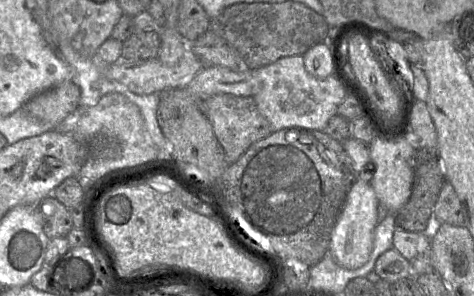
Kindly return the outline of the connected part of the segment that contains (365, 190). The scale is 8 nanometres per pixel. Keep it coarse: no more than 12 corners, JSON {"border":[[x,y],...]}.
{"border":[[370,182],[352,184],[329,254],[346,269],[368,260],[379,222]]}

